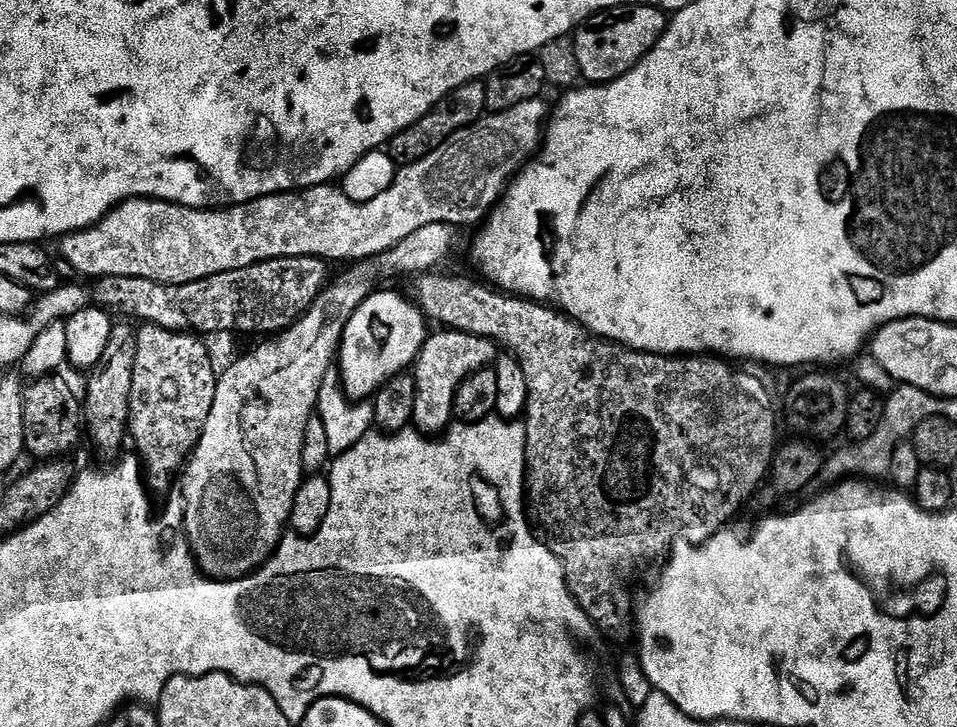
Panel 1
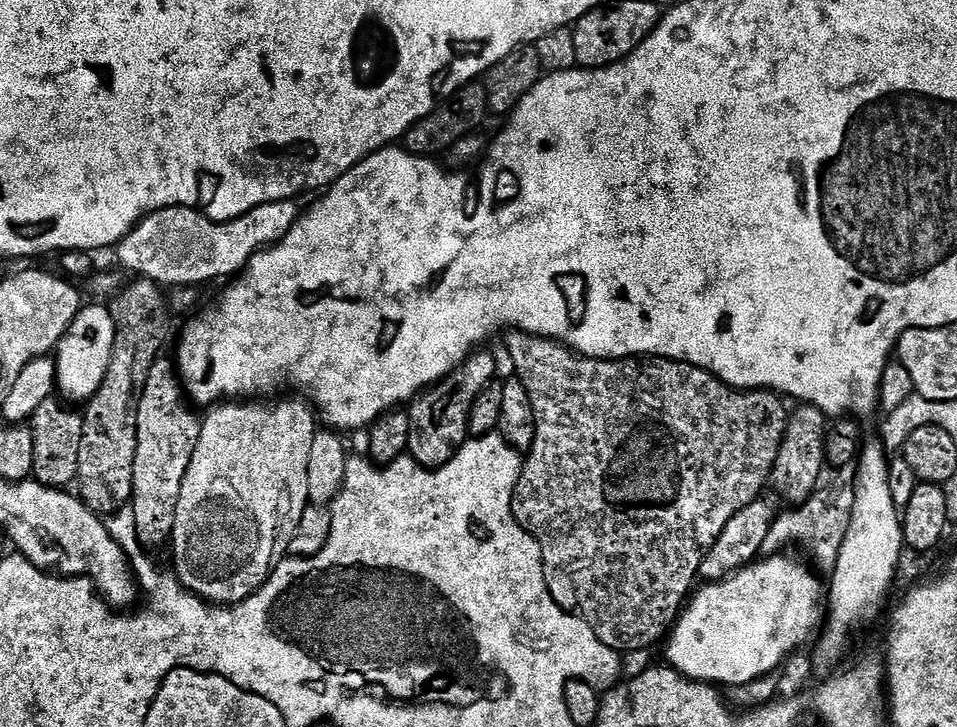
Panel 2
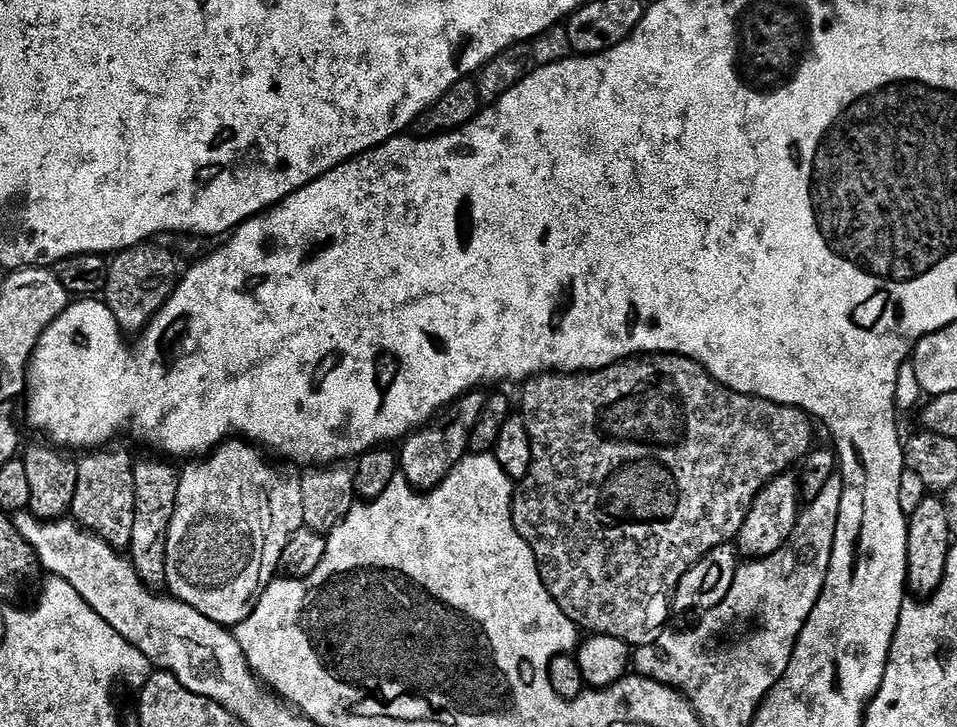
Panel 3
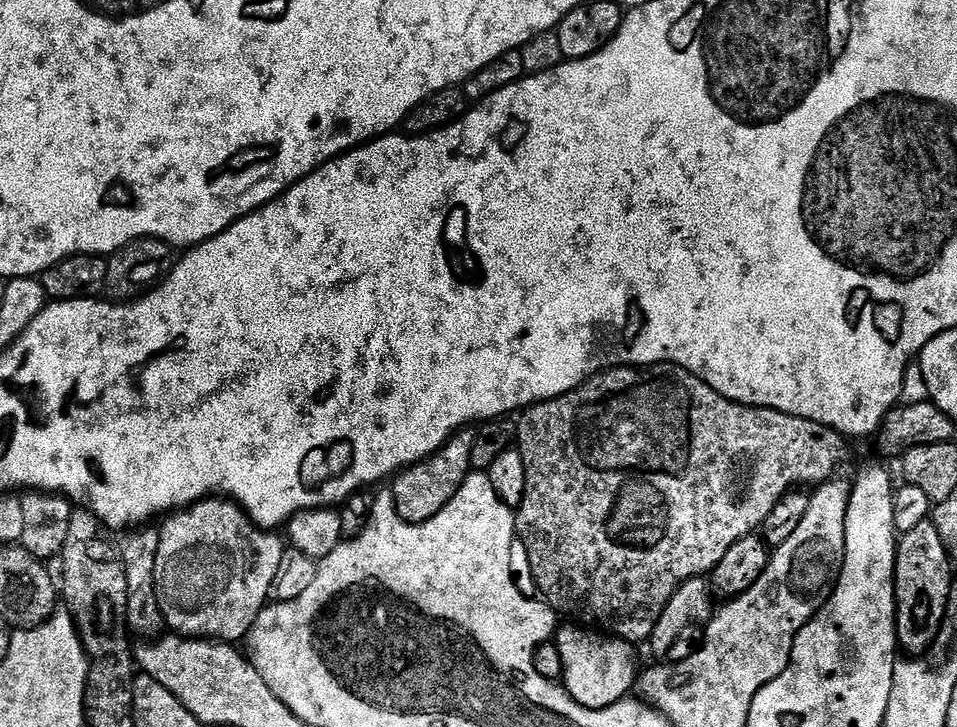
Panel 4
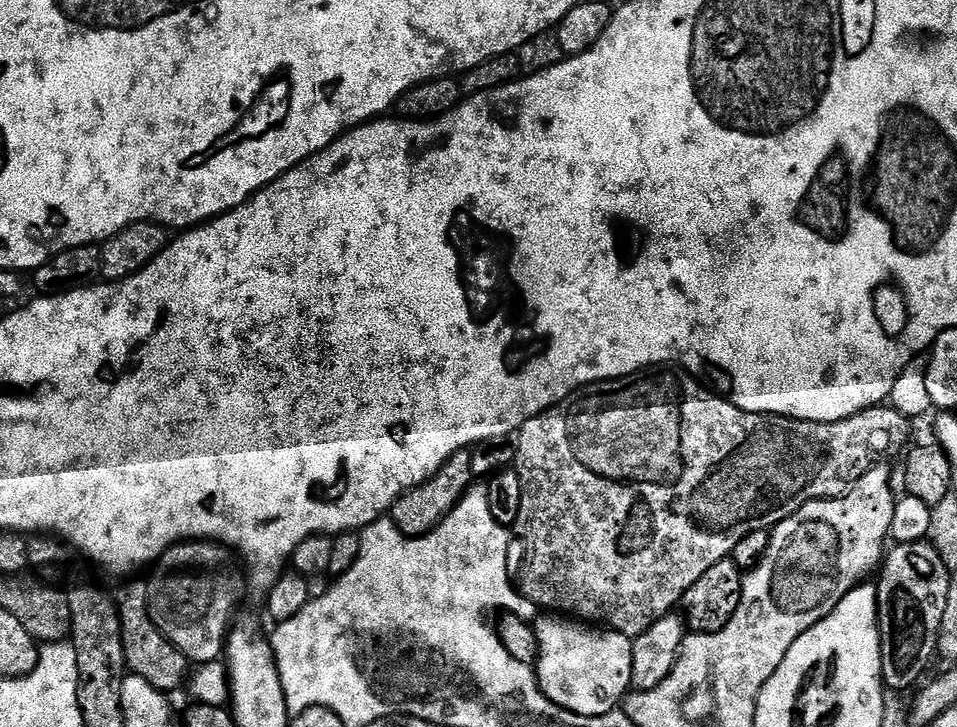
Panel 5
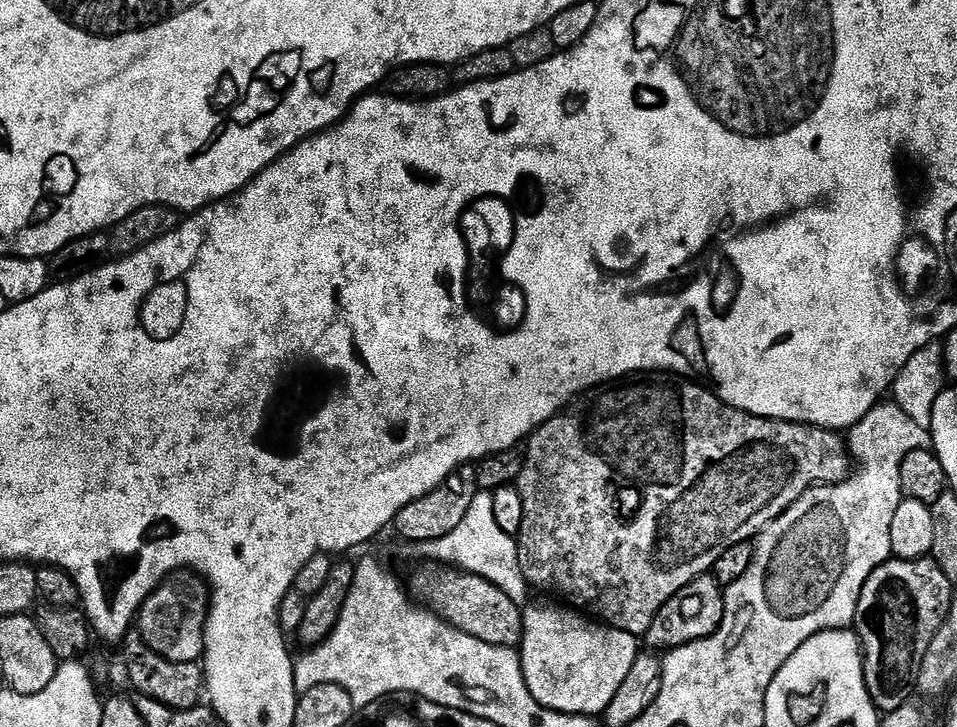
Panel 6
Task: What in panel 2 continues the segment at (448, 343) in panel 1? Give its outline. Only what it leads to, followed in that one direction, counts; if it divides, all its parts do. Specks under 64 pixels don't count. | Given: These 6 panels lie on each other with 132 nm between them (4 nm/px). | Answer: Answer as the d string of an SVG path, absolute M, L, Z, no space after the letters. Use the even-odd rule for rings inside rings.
M477 350L467 356L453 372L445 376L438 384L421 391L407 405L406 411L410 418L410 438L407 455L416 460L423 468L441 468L467 440L468 415L470 406L474 406L474 398L482 394L487 384L493 383L496 376L496 360L485 350Z

